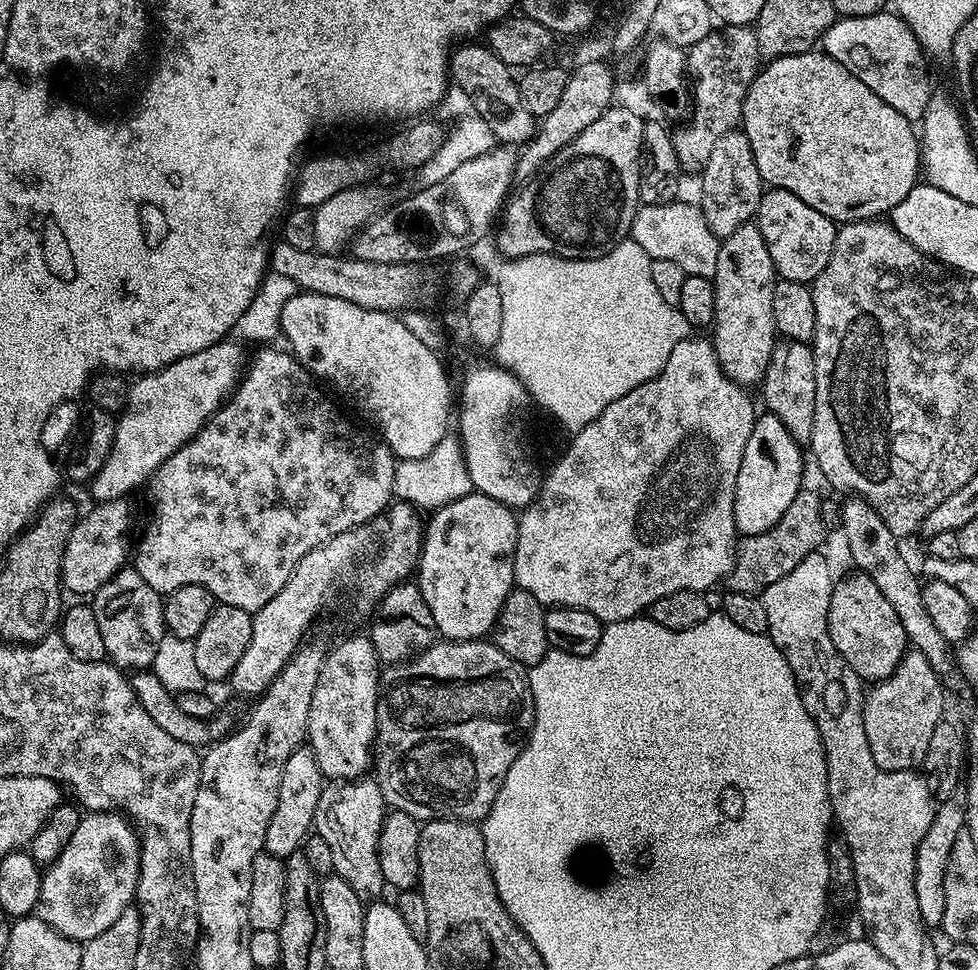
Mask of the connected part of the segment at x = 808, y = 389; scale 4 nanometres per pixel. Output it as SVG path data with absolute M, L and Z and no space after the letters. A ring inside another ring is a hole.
M777 339L774 350L770 354L770 362L764 371L763 388L764 404L768 407L765 409L782 421L797 444L807 445L812 439L816 393L814 354L811 347L802 340Z

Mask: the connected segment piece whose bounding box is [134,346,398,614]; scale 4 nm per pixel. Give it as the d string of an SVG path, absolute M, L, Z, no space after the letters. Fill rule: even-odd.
M276 346L261 347L264 349L253 360L251 357L240 383L236 385L236 391L225 400L223 406L212 415L212 419L200 429L200 433L191 442L184 444L162 462L162 466L150 481L152 517L140 536L140 545L137 548L135 545L134 567L138 574L142 574L142 578L146 578L146 582L155 592L167 594L182 586L206 586L206 590L210 590L210 594L220 604L238 606L238 610L255 614L262 610L262 606L266 606L266 602L270 602L270 598L274 598L274 594L278 594L278 590L282 590L282 586L286 586L290 574L294 574L298 562L302 562L302 558L306 558L310 550L330 542L330 538L360 524L371 524L393 503L395 470L398 463L396 455L389 450L383 439L375 435L372 437L370 433L363 432L344 420L332 420L332 404L324 397L317 377L313 376L291 351L279 352L272 347Z

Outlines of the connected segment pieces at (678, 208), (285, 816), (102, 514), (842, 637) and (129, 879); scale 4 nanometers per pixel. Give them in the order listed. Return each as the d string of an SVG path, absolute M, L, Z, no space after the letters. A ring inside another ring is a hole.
M695 203L680 204L645 204L636 209L630 238L646 250L653 260L665 260L682 266L685 274L690 276L716 275L718 250L721 239L706 224L703 212Z
M307 746L295 748L284 767L282 786L278 794L278 806L274 806L274 818L270 818L270 826L266 826L264 851L271 856L287 858L301 851L316 823L318 798L322 798L326 778L316 767L316 759L312 749Z
M124 498L106 500L92 506L96 508L77 519L60 563L61 585L67 591L69 588L76 598L91 597L114 573L125 567L127 560L124 559L130 556L128 535L132 532L132 508L128 502Z
M852 570L849 576L841 580L839 577L833 583L828 625L830 638L834 638L834 646L838 646L838 654L846 658L850 670L854 670L864 682L884 680L894 674L909 647L902 622L898 622L898 614L894 614L894 606L890 606L890 601L878 586L874 586L870 577L859 570Z
M119 811L88 812L81 815L78 830L66 842L66 850L58 854L53 864L47 865L42 872L42 890L38 894L38 906L35 915L42 918L58 934L71 940L85 941L98 938L102 930L106 930L117 920L118 914L133 903L136 894L136 883L140 877L140 858L142 840L137 829Z

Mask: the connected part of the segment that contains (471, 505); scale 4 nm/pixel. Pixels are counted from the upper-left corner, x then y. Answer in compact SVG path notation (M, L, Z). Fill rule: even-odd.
M473 490L467 496L435 509L431 516L432 521L427 521L424 529L424 543L420 545L418 583L426 606L430 606L437 633L444 640L479 640L487 637L495 629L498 614L516 583L517 513L502 502Z

